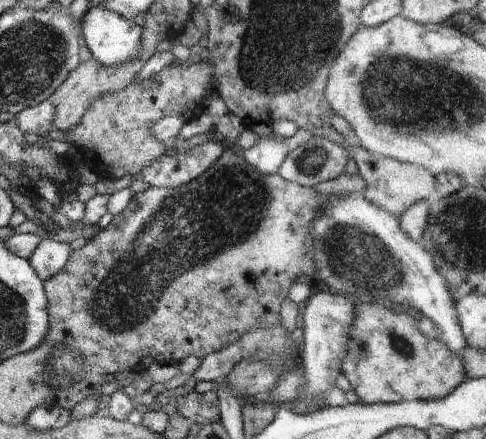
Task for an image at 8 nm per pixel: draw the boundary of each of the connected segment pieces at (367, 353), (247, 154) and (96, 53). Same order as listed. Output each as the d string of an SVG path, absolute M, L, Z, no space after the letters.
M358 302L348 331L341 372L365 405L440 400L465 381L462 358L440 339L428 338L405 309Z
M263 137L252 148L242 150L241 155L264 174L276 174L289 152L283 138Z
M91 7L81 20L81 33L91 55L100 64L110 66L125 63L137 57L142 48L142 27L133 19L124 18L121 14L109 11L104 7Z

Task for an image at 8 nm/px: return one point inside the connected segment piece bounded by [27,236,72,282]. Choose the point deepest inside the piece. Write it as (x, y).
(50, 256)

